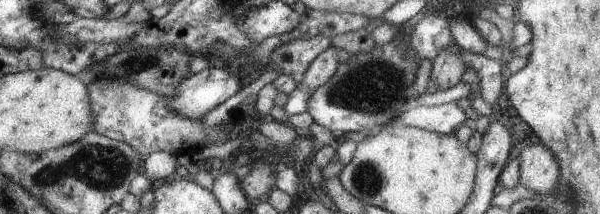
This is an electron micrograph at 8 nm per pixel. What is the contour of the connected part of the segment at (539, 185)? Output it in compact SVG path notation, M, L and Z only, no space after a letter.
M540 142L526 146L519 154L519 166L521 171L519 183L540 195L554 193L552 189L558 181L560 167L548 147L544 147Z

